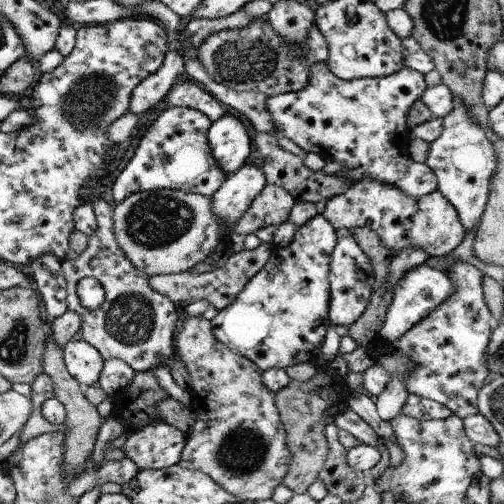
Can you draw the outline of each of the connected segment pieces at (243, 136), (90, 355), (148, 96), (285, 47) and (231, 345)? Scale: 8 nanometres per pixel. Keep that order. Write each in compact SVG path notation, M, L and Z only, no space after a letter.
M224 113L211 123L207 140L214 159L226 176L251 161L253 142L244 129L244 123L230 113Z
M77 337L63 346L62 354L68 372L80 386L86 388L98 382L104 360L95 346Z
M175 50L166 53L162 66L145 78L131 94L129 111L141 116L163 100L174 83L186 77L185 58Z
M255 18L243 29L226 29L208 35L199 46L197 56L217 83L235 91L258 91L271 97L304 88L309 81L311 66L316 63L326 63L329 59L329 50L326 39L315 24L309 28L309 37L304 45L290 45L272 28L270 22Z
M319 212L306 224L297 228L288 246L284 248L278 245L272 246L270 258L264 268L248 281L230 306L218 311L211 320L212 332L216 340L232 352L251 360L262 371L272 368L285 369L298 362L313 360L320 354L325 334L332 326L329 319L329 264L336 241L336 230Z

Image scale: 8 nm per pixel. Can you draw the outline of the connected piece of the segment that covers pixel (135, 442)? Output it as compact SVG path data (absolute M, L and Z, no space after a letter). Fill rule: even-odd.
M157 421L131 430L123 451L139 470L168 468L178 464L187 437L181 430Z

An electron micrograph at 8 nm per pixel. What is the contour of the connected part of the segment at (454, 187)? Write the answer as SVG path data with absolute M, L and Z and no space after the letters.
M453 98L454 107L449 115L443 118L442 134L429 143L428 156L425 163L435 172L437 190L454 206L466 231L466 234L479 226L489 197L489 180L496 168L494 147L486 138L475 119L467 112L461 99Z

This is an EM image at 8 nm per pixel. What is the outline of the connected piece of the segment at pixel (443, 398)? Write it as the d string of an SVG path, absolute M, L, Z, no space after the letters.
M458 261L444 272L453 282L453 293L429 315L421 318L407 333L392 342L380 343L379 351L409 355L415 369L404 376L408 395L443 404L461 419L479 412L477 396L489 380L487 346L494 327L485 303L482 277L477 267Z

